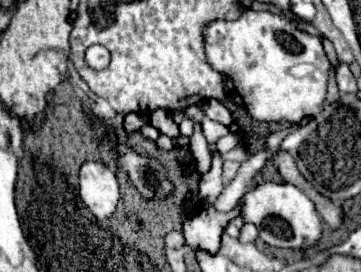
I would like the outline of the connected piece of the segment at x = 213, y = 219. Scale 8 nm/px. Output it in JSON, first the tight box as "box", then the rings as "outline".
{"box":[184,205,240,255],"outline":[[[204,205],[196,215],[188,217],[184,222],[186,243],[194,249],[216,255],[216,251],[220,249],[220,237],[224,227],[238,213],[240,213],[238,207],[226,215],[226,213],[218,213],[212,205]]]}

